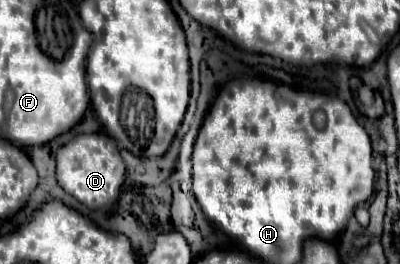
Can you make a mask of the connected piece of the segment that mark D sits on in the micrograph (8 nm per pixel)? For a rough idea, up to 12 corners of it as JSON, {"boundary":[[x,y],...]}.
{"boundary":[[106,133],[56,153],[56,179],[90,209],[114,203],[126,169]]}

